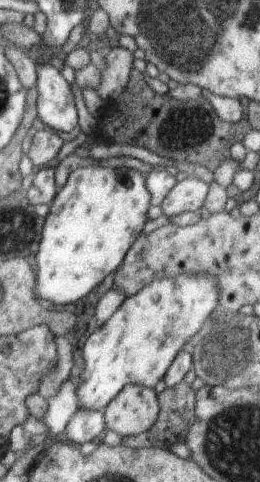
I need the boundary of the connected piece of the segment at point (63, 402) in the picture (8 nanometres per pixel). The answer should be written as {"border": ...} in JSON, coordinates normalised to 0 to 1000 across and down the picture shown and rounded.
{"border":[[[262,782],[238,793],[227,813],[208,824],[177,828],[188,842],[169,878],[188,886],[185,902],[223,902],[250,892],[269,867],[304,846],[296,797]]]}

